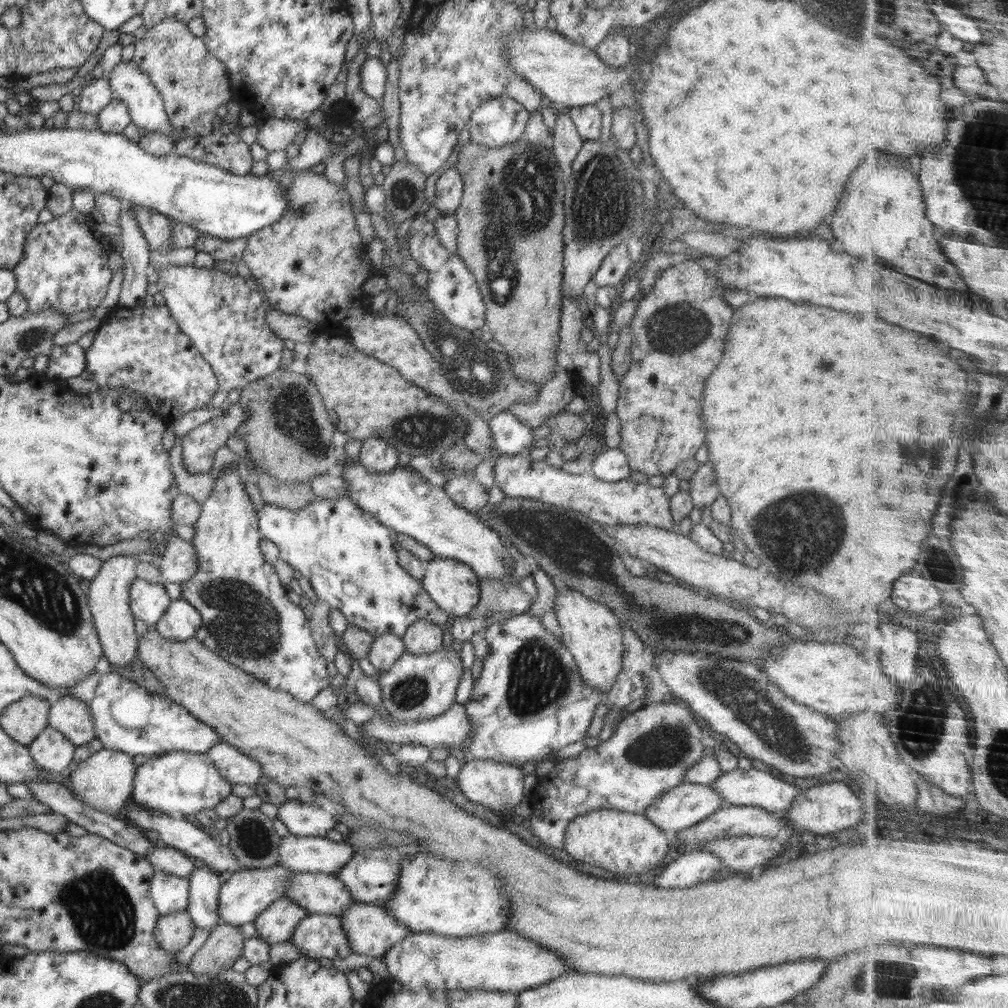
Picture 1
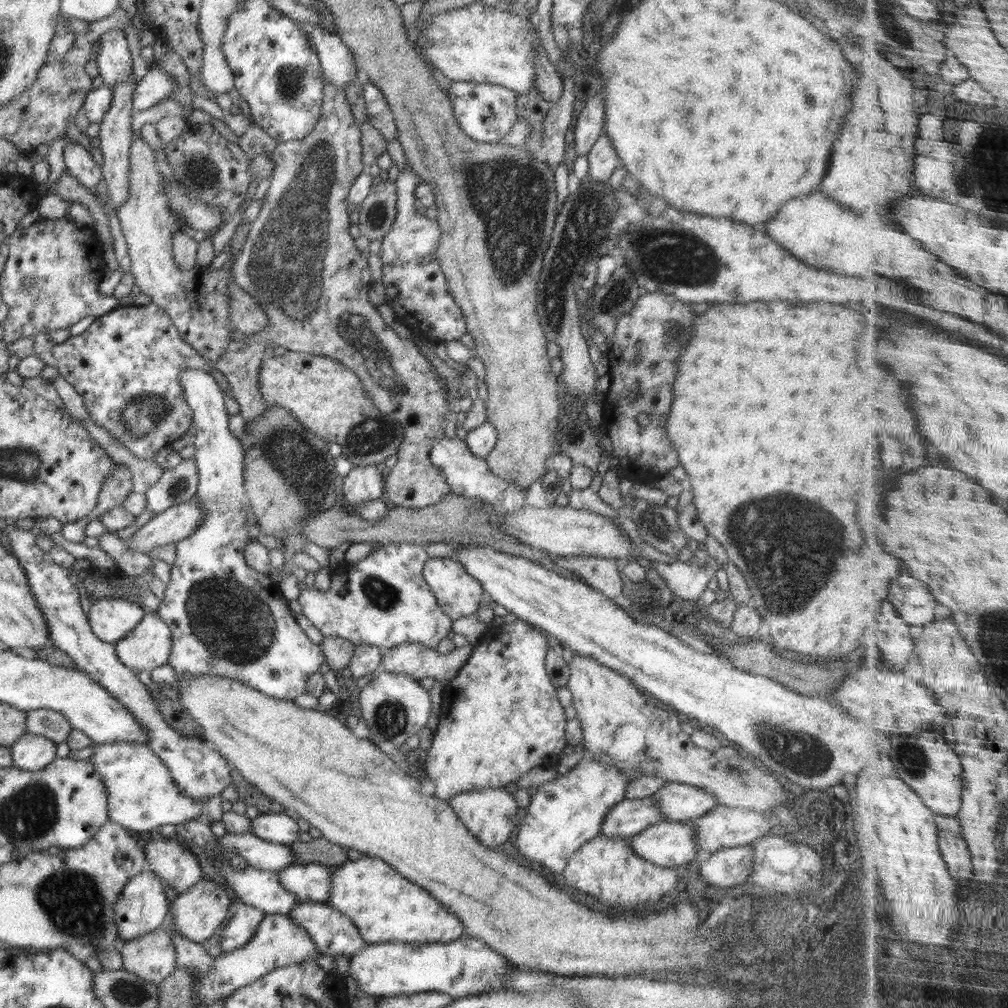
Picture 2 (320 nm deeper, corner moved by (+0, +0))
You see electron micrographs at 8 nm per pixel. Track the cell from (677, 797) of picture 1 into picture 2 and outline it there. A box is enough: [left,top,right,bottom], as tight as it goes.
[600,796,664,837]

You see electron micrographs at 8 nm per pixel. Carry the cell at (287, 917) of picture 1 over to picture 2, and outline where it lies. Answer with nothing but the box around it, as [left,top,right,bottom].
[219,903,265,952]

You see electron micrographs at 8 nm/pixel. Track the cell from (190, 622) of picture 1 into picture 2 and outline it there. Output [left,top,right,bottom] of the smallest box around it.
[115,611,172,674]

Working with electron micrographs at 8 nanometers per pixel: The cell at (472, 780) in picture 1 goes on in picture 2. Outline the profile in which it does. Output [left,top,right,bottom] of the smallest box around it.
[449,787,519,849]

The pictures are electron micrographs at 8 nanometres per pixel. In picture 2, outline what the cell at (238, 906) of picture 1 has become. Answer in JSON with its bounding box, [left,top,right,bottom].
[168,878,234,944]

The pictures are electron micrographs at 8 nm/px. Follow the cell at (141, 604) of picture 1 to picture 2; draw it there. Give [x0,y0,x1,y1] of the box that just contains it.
[87,597,148,644]

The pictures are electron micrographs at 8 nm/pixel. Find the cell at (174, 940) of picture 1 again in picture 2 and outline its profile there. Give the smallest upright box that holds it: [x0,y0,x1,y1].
[120,928,177,985]

